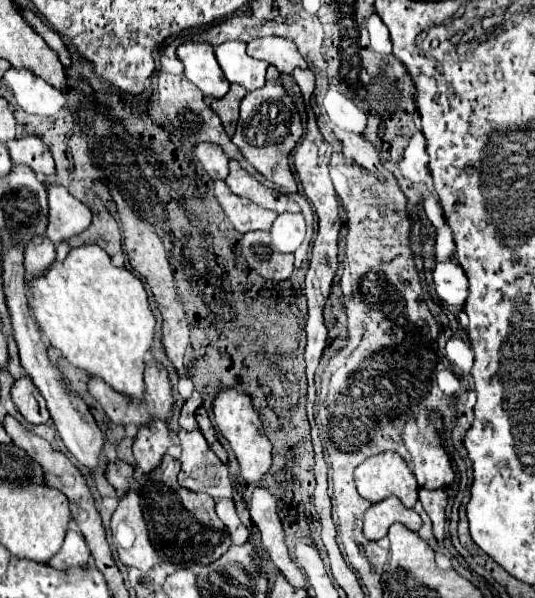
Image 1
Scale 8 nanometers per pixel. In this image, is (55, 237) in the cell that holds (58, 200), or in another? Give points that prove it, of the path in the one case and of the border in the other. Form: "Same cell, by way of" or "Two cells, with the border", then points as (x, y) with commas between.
Same cell, by way of (54, 219)

